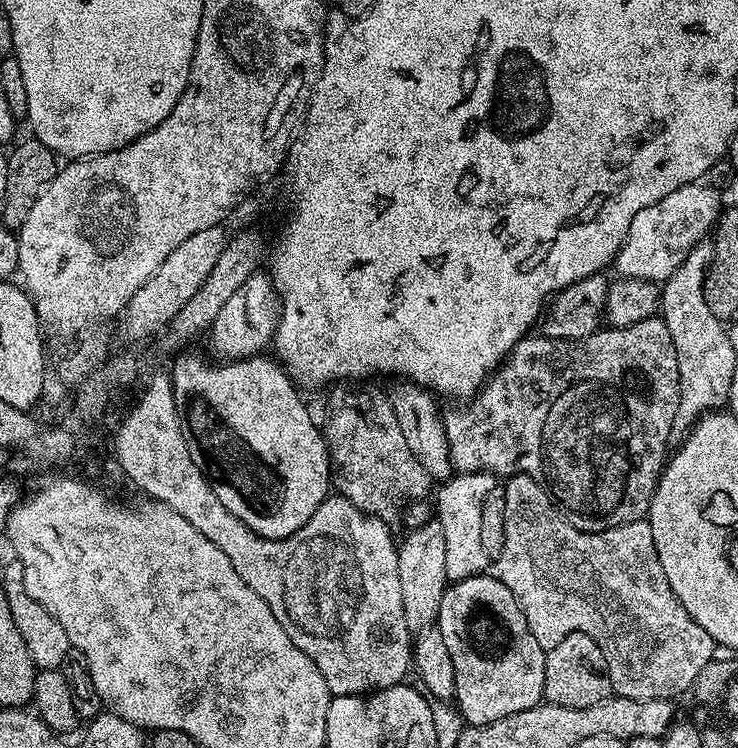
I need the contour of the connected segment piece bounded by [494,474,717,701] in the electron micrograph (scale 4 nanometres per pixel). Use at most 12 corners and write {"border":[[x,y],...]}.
{"border":[[509,476],[496,579],[547,650],[617,696],[675,701],[717,644],[647,519],[583,532]]}

